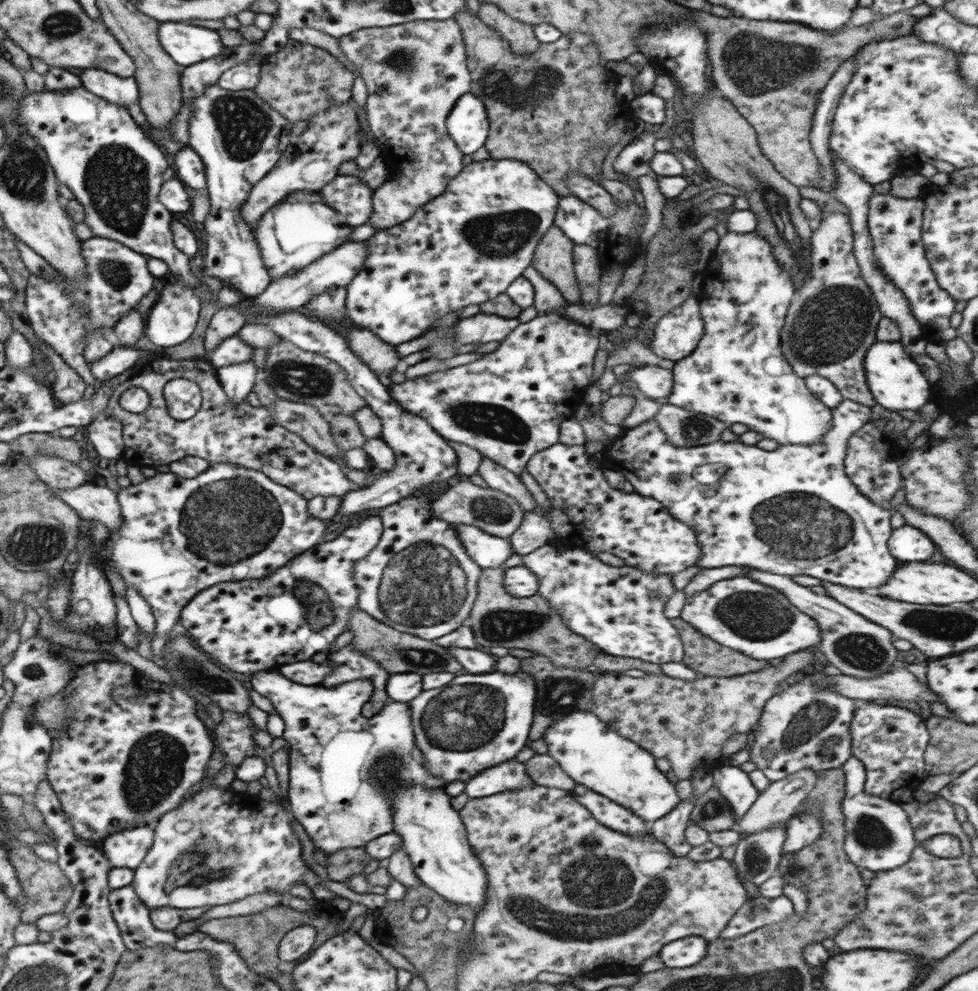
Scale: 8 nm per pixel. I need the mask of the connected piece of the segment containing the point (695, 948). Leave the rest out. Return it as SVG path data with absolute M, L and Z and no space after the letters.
M687 936L663 946L658 956L666 967L691 967L706 956L708 943L704 937Z

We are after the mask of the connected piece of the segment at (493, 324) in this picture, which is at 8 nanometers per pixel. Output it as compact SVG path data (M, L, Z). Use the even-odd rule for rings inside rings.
M478 313L470 318L460 319L455 328L454 336L460 344L484 344L504 338L514 330L520 322L518 318L506 319L494 314Z

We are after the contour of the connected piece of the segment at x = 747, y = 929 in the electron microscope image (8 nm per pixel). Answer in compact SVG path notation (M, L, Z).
M786 895L776 898L751 897L737 911L725 926L722 938L738 938L770 924L784 922L794 913L790 898Z

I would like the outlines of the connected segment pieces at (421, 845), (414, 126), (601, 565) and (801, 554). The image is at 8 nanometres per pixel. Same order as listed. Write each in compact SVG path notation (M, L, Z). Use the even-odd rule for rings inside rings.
M396 786L392 791L393 833L401 838L401 848L411 860L414 872L422 884L457 905L468 905L475 914L487 899L487 874L467 839L467 830L459 811L450 805L451 797L444 789L430 790L426 786Z
M453 19L443 21L412 21L405 22L404 24L385 26L385 27L373 27L364 28L361 30L356 30L354 33L342 36L338 39L338 46L340 50L344 52L346 58L356 66L358 74L362 76L364 84L368 90L368 98L366 101L366 112L367 121L369 122L370 130L375 137L378 144L384 144L388 148L394 148L394 154L398 154L400 158L404 158L408 164L402 166L402 170L397 172L402 172L402 176L406 176L406 180L402 180L402 184L396 184L395 182L384 182L375 191L373 191L373 211L369 218L369 225L374 225L376 227L376 232L380 230L386 230L388 227L396 226L405 220L408 220L414 211L427 202L430 202L433 198L440 196L448 186L448 183L462 172L465 165L462 163L464 160L464 153L456 146L456 143L450 135L447 133L445 122L447 116L450 114L452 107L456 104L456 100L460 98L463 94L470 92L471 90L471 78L467 67L467 56L465 53L465 44L462 39L462 29L460 25Z
M550 544L523 555L523 565L536 574L539 580L537 593L561 614L564 624L573 633L599 646L604 653L612 654L612 656L626 656L626 658L640 658L644 662L654 664L683 660L683 644L678 631L664 614L668 599L676 591L671 577L667 574L646 572L638 570L635 566L607 565L597 556L588 554L588 551L583 548L567 547L565 552L558 552L558 548Z
M843 399L831 411L833 414L833 424L831 429L821 438L821 441L812 443L811 445L779 445L776 450L772 451L760 449L756 445L746 445L740 442L740 440L725 442L721 439L702 446L677 447L667 440L667 436L662 432L659 424L654 419L650 419L636 427L615 433L615 439L610 444L605 445L606 448L612 450L613 462L605 461L604 465L606 468L612 467L615 470L622 470L625 479L634 487L634 492L659 500L676 520L682 521L693 531L697 532L698 544L701 546L702 554L696 566L701 566L703 569L720 568L721 566L750 566L764 572L789 577L795 574L806 574L806 576L819 578L821 581L830 581L834 584L844 585L853 589L875 589L886 584L899 565L898 560L890 554L887 545L893 531L892 527L890 527L892 512L888 510L888 507L880 506L866 498L863 494L860 494L856 485L847 477L845 466L843 465L847 453L847 440L857 430L860 430L863 424L871 420L870 406L864 406L863 404ZM722 466L724 466L724 470L722 470L724 474L716 477L715 470ZM705 488L713 488L716 490L716 494L714 496L701 495L700 492Z

